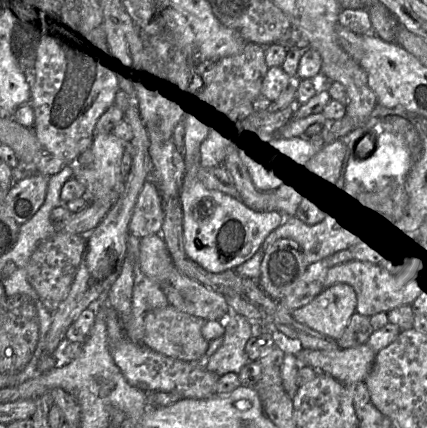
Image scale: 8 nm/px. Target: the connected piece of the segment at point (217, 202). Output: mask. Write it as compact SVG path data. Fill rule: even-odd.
M188 108L180 123L184 126L185 173L180 191L183 213L183 246L188 259L211 273L234 270L250 259L266 237L286 218L278 211L255 212L239 199L206 189L197 179L200 165L200 145L206 138L209 125L195 110Z

